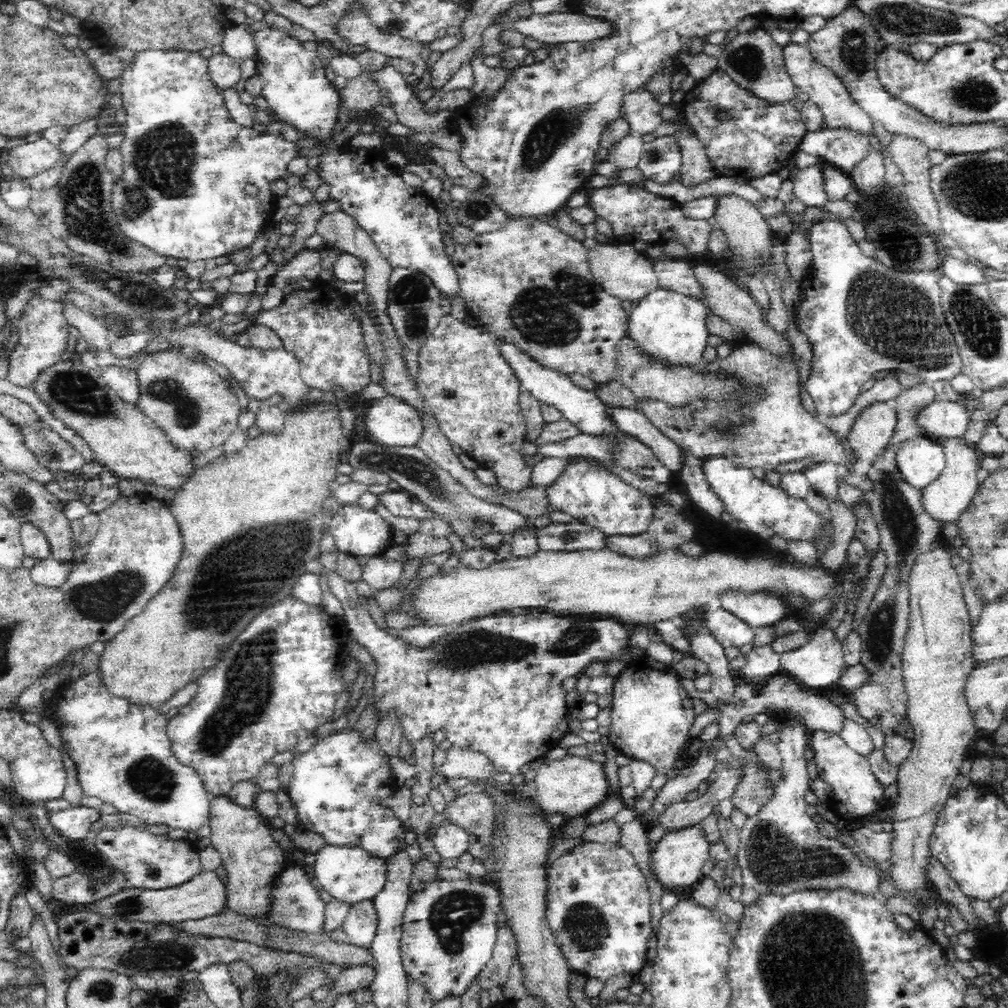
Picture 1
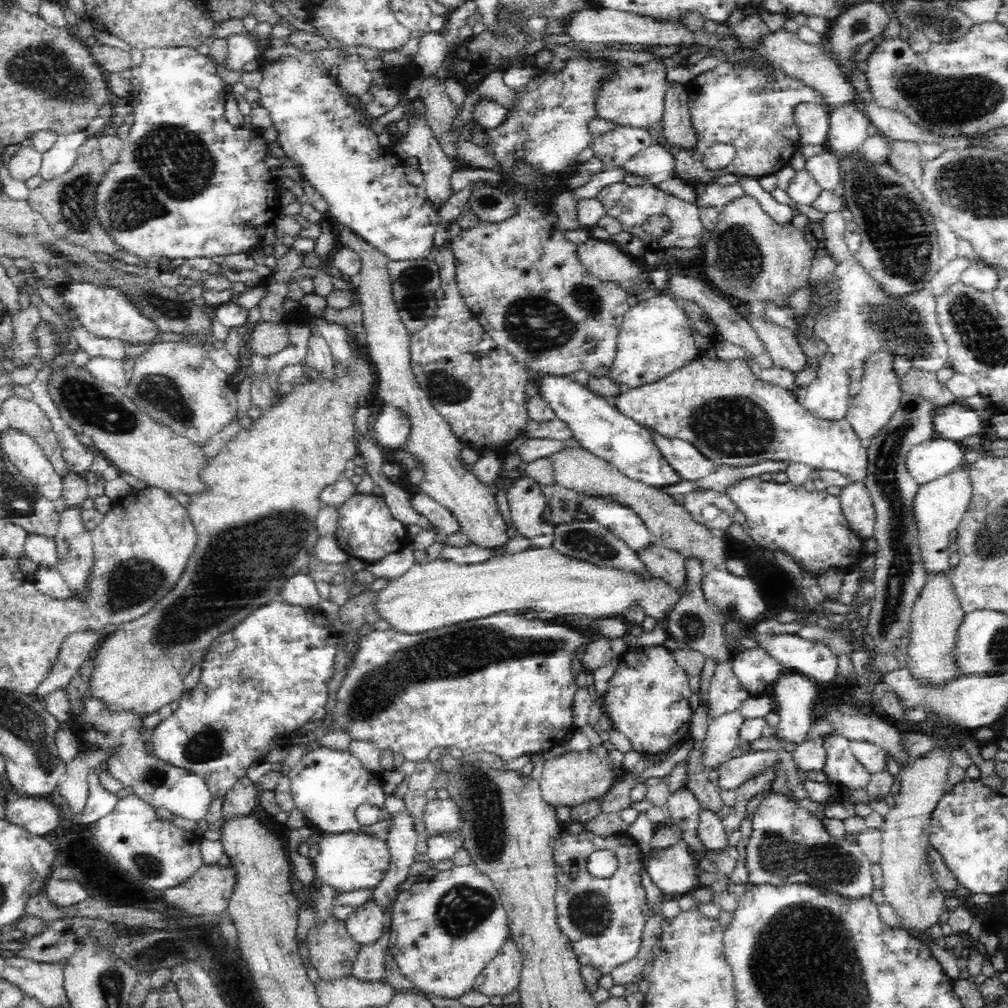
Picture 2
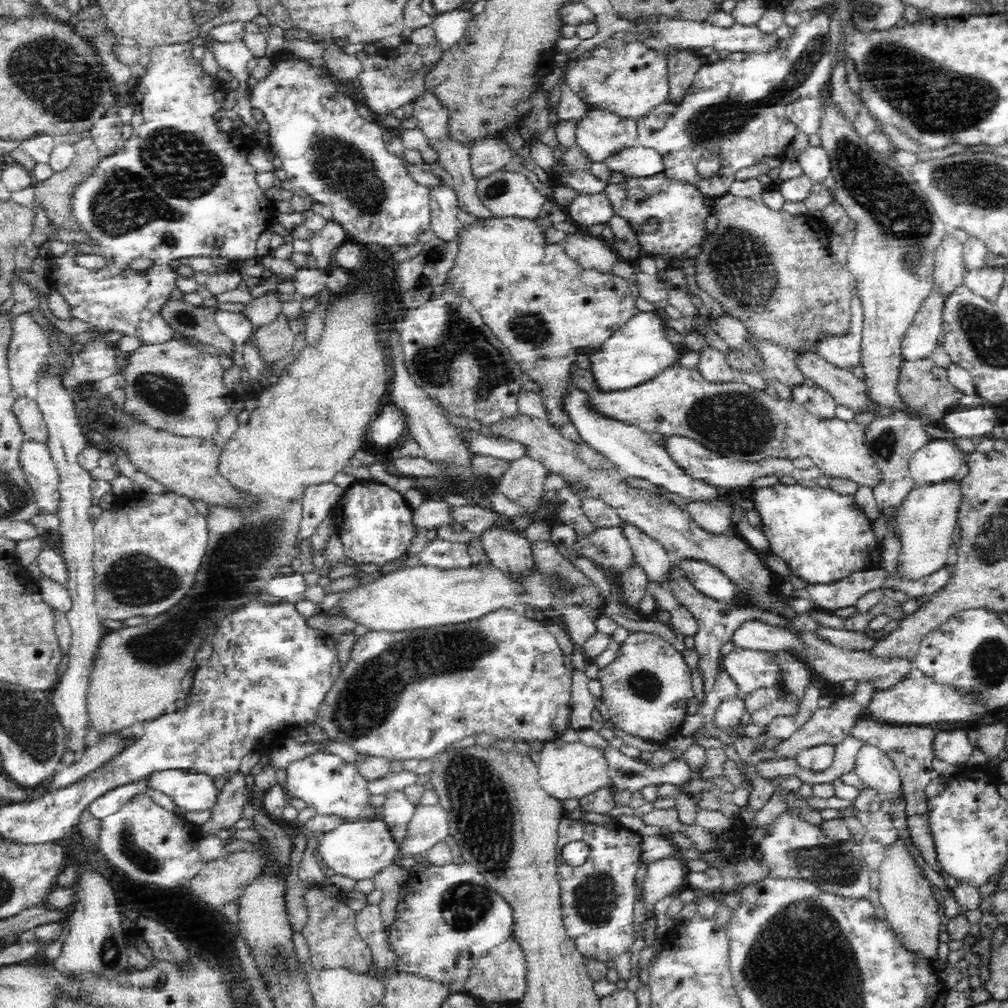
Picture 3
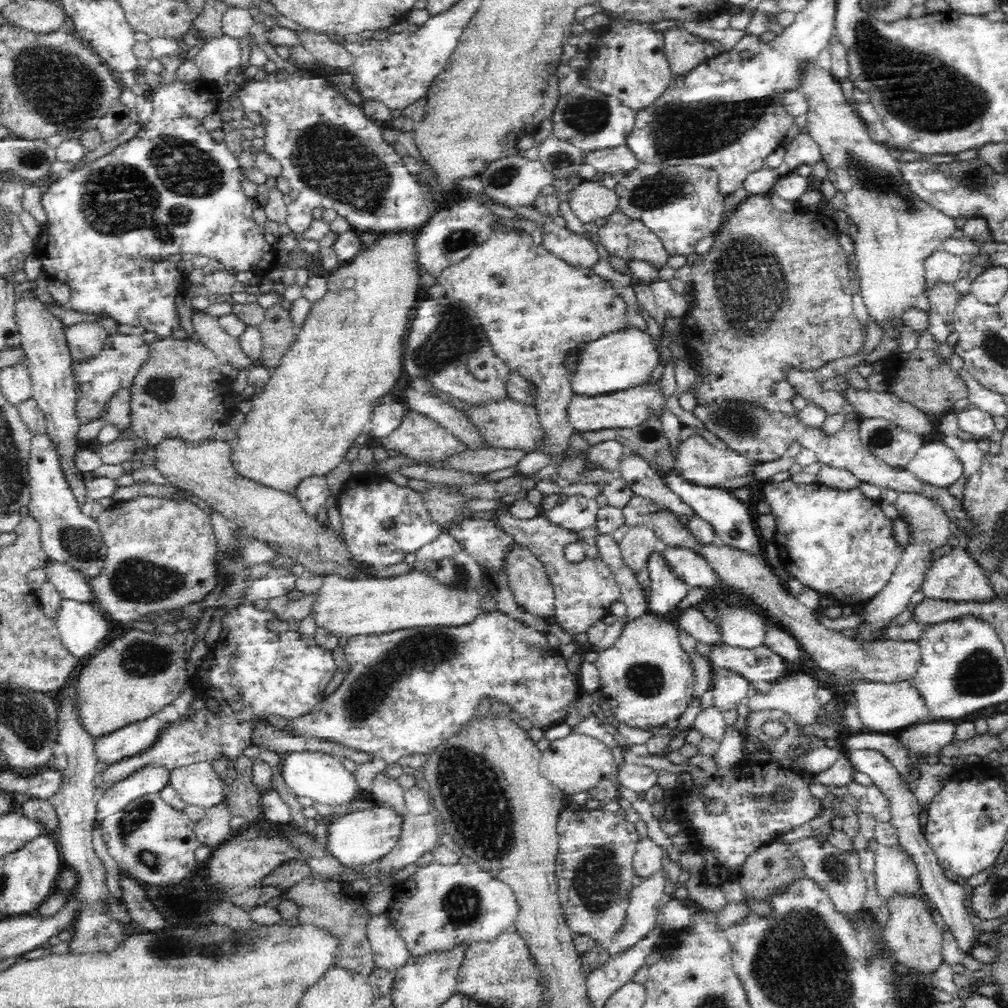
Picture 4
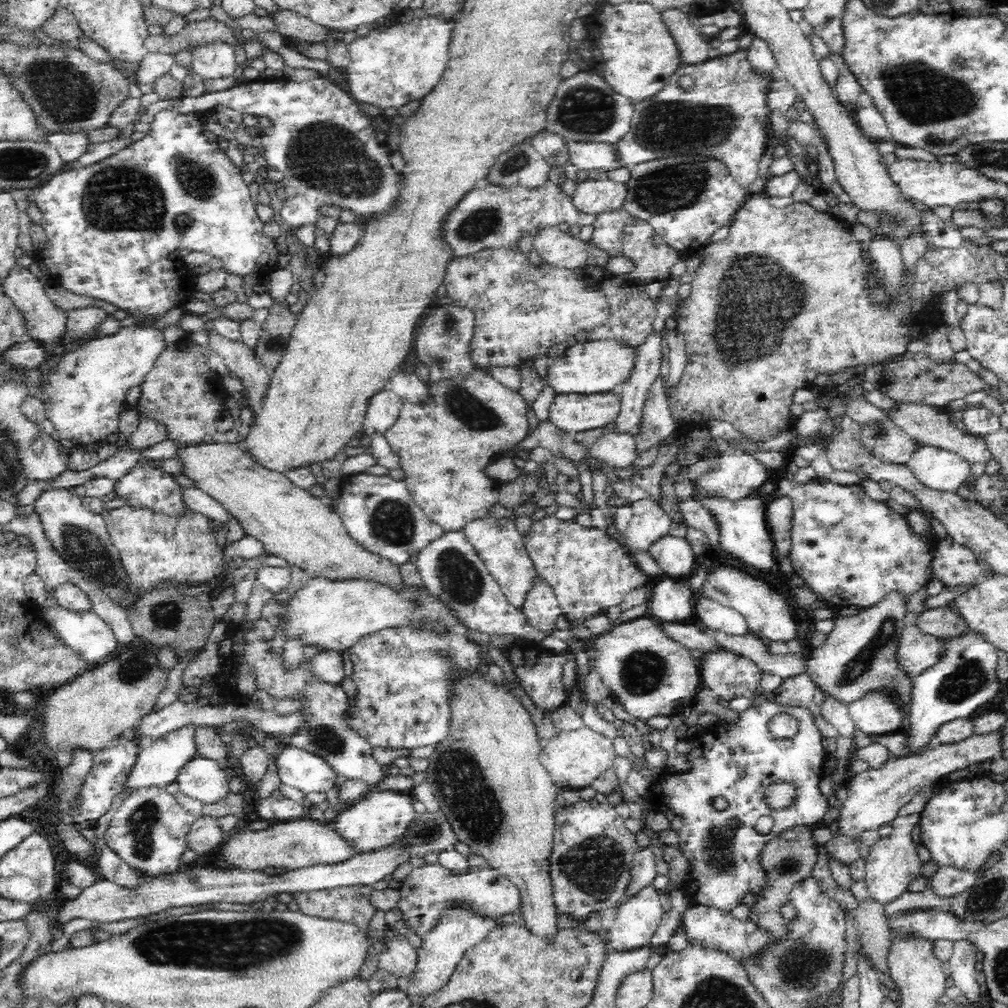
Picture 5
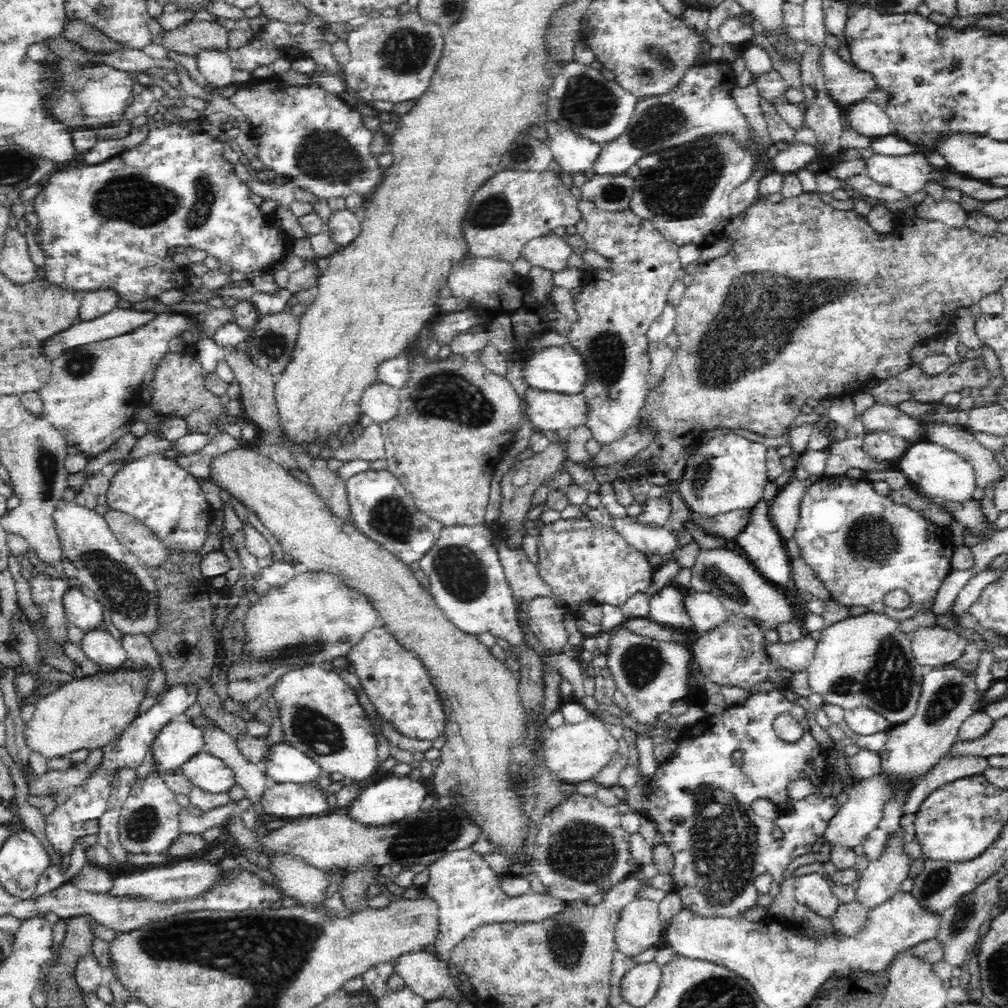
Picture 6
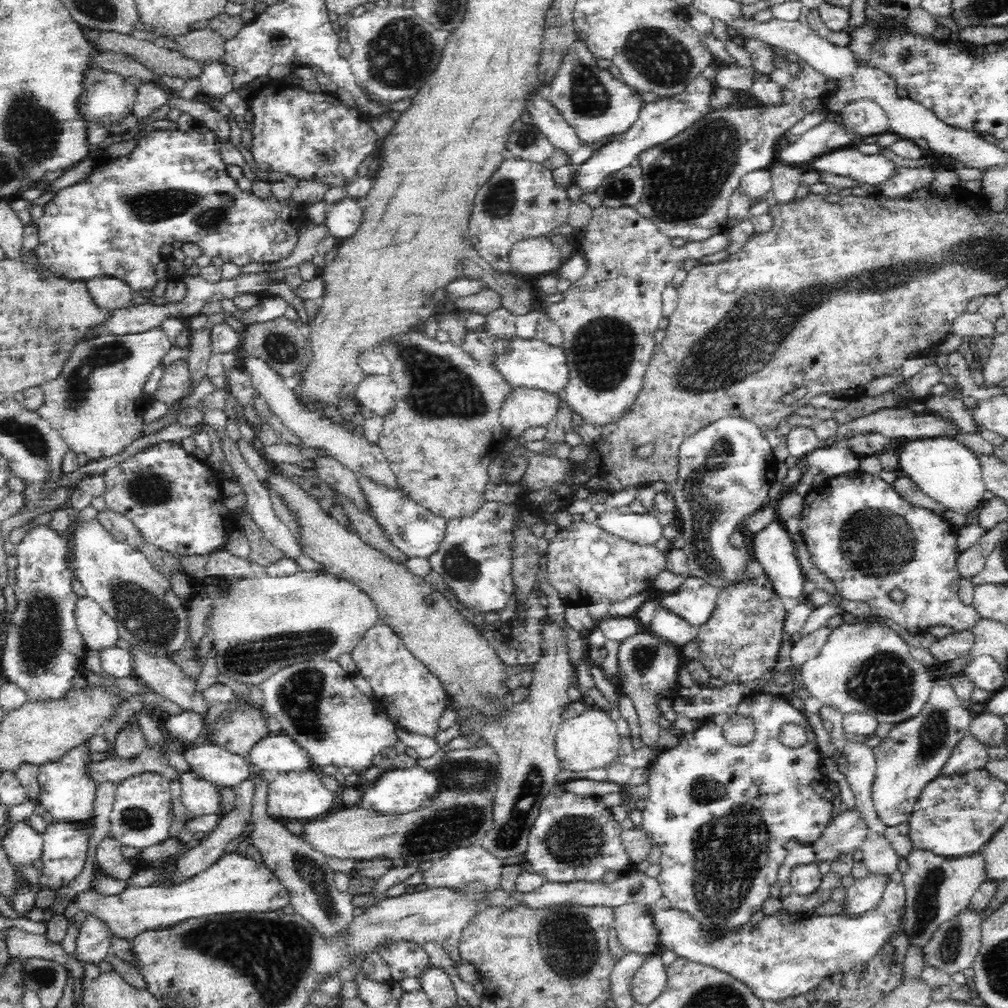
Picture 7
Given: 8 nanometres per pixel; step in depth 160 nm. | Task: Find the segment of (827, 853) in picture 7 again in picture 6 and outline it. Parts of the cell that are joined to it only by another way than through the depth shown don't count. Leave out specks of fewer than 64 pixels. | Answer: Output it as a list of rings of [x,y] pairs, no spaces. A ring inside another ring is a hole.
[[[878,774],[875,778],[862,783],[850,782],[845,787],[845,792],[850,799],[846,804],[840,807],[838,813],[832,818],[825,833],[823,834],[828,848],[850,848],[862,844],[867,834],[879,827],[879,821],[882,818],[882,804],[890,798],[890,781],[882,774]]]

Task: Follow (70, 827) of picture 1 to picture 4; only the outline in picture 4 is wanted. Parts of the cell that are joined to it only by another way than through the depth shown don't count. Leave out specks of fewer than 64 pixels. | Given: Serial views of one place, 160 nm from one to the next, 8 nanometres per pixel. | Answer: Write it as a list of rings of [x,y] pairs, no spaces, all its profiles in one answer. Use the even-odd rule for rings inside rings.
[[[142,766],[140,770],[128,774],[126,778],[106,788],[104,794],[97,802],[96,822],[100,824],[104,819],[116,812],[120,812],[132,800],[148,794],[160,793],[171,783],[171,770],[166,766]]]

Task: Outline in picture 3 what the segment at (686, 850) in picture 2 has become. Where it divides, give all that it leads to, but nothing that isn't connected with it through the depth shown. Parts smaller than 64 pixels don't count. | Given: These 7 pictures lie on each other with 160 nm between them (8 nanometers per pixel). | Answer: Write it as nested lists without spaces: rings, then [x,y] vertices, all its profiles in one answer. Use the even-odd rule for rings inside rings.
[[[673,855],[654,862],[646,872],[646,880],[642,886],[642,906],[646,914],[654,912],[654,906],[665,896],[677,895],[688,887],[688,869],[682,857]]]

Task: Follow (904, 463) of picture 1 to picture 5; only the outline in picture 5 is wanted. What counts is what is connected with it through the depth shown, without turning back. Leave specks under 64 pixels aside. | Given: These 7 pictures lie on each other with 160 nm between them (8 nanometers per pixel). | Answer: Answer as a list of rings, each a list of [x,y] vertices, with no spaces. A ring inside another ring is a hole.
[[[919,445],[907,462],[914,476],[927,488],[956,494],[970,476],[971,464],[959,454]]]

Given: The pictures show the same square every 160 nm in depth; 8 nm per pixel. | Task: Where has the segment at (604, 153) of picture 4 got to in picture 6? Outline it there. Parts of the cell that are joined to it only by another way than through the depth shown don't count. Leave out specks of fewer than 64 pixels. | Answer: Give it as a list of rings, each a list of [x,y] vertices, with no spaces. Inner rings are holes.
[[[548,116],[542,125],[546,131],[545,143],[552,151],[553,160],[560,165],[560,172],[573,175],[591,168],[601,149],[600,144],[576,134]]]

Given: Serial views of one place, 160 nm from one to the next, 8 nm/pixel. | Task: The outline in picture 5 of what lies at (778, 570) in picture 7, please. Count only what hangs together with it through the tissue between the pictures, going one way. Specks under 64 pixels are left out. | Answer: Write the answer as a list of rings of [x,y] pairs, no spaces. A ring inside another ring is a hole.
[[[750,496],[746,500],[738,500],[732,502],[725,498],[698,498],[702,501],[702,505],[706,505],[716,519],[720,521],[720,529],[722,532],[720,538],[720,547],[726,552],[740,559],[746,567],[755,572],[760,570],[768,570],[774,572],[778,568],[779,558],[774,555],[774,542],[771,528],[766,521],[766,502],[759,496]]]

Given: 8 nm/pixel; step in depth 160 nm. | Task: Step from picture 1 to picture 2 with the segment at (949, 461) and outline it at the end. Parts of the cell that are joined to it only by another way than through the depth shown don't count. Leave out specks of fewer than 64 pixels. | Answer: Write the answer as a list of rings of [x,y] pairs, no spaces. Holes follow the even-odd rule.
[[[965,465],[958,466],[954,472],[920,485],[913,500],[913,521],[916,529],[916,541],[919,558],[927,574],[942,573],[950,565],[950,534],[957,530],[964,518],[971,497],[971,482]]]

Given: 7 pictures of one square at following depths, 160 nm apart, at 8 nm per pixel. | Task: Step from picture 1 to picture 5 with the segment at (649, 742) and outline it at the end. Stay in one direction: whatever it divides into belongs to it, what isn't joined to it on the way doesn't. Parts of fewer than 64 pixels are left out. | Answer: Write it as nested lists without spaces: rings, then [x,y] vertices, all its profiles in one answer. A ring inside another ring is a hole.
[[[642,616],[594,636],[592,668],[598,671],[610,695],[617,698],[631,716],[644,722],[654,716],[670,717],[681,712],[692,703],[701,685],[697,654],[662,634],[658,623]]]

